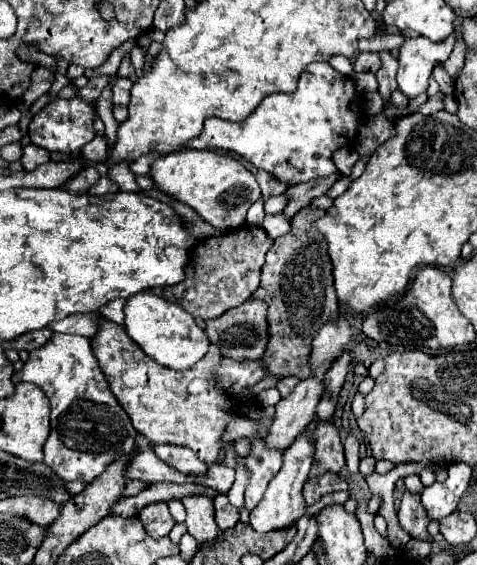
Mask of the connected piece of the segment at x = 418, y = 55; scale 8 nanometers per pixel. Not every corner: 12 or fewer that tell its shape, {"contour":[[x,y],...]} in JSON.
{"contour":[[407,38],[397,56],[397,84],[415,98],[427,90],[433,64],[448,59],[443,42]]}

